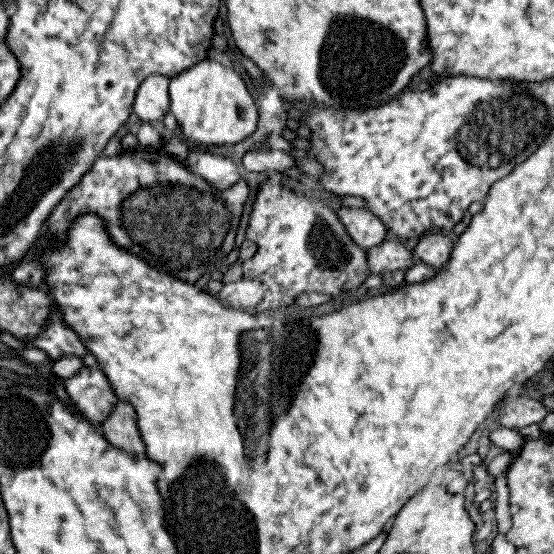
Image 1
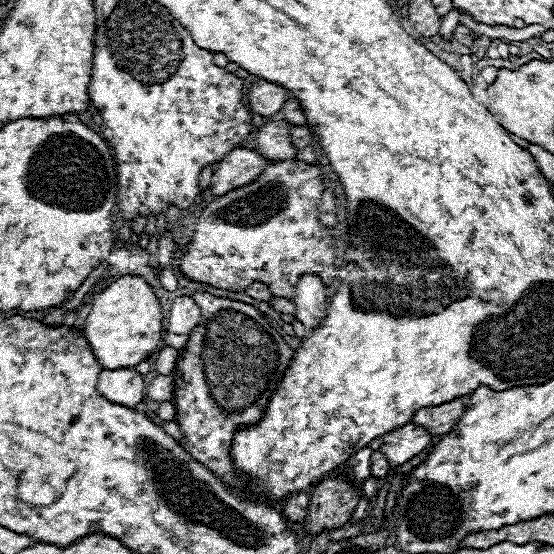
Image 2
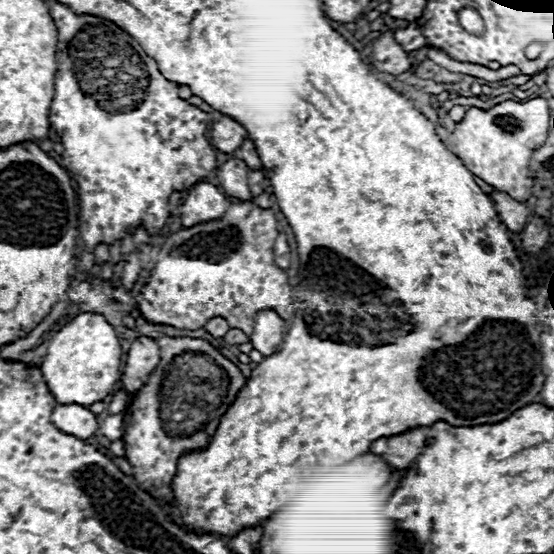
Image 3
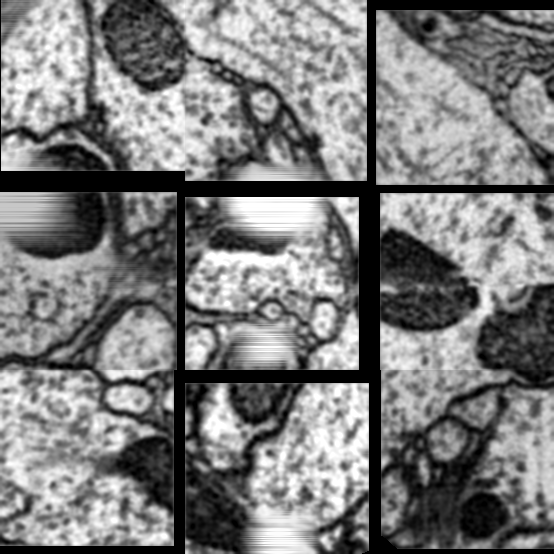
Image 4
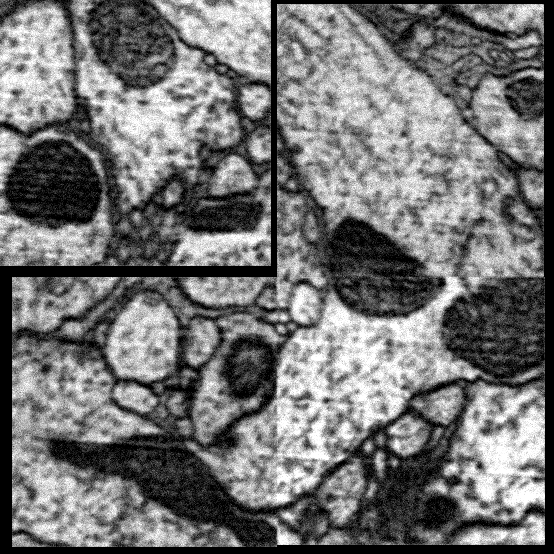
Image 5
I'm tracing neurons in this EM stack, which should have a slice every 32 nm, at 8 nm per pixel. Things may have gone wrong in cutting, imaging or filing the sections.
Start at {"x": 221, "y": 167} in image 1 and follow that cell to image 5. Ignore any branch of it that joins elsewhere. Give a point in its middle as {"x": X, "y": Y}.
{"x": 202, "y": 339}

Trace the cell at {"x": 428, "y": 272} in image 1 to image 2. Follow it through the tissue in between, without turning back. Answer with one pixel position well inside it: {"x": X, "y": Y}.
{"x": 293, "y": 113}

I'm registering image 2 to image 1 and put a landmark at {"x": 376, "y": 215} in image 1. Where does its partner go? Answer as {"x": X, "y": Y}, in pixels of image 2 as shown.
{"x": 223, "y": 158}

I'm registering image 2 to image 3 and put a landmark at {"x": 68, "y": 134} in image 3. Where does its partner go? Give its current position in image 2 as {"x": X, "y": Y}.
{"x": 106, "y": 108}

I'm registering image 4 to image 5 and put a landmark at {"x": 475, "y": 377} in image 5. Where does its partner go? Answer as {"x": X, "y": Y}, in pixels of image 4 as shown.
{"x": 508, "y": 381}

